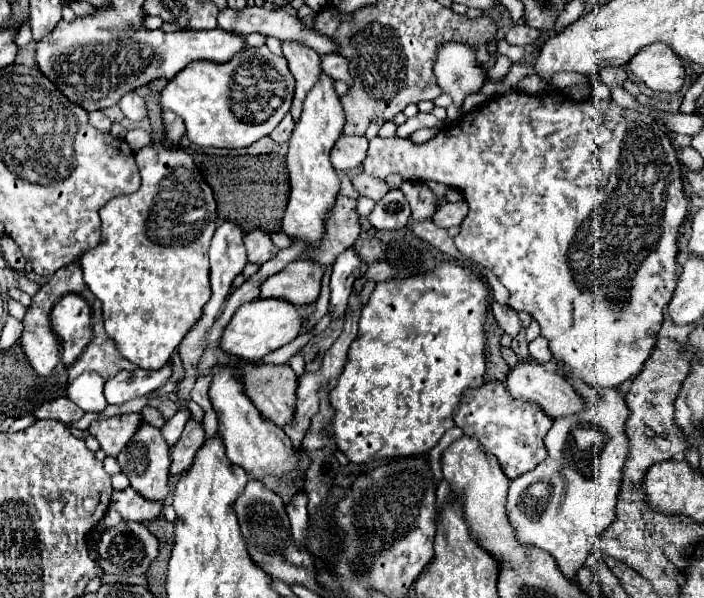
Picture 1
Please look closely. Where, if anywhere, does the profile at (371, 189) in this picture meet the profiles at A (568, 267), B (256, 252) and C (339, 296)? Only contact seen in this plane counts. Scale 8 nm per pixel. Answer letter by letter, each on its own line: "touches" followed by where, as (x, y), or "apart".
A: touches (373, 176)
B: apart
C: apart

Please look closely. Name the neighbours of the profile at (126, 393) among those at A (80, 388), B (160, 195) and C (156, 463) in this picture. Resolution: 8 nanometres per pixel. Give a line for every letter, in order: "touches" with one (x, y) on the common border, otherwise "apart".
A: touches (103, 393)
B: touches (151, 369)
C: apart

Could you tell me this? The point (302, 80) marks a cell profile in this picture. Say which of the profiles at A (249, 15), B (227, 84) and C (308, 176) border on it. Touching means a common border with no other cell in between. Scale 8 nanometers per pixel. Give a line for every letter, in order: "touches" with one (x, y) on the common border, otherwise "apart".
A: touches (304, 44)
B: touches (295, 81)
C: touches (306, 95)

